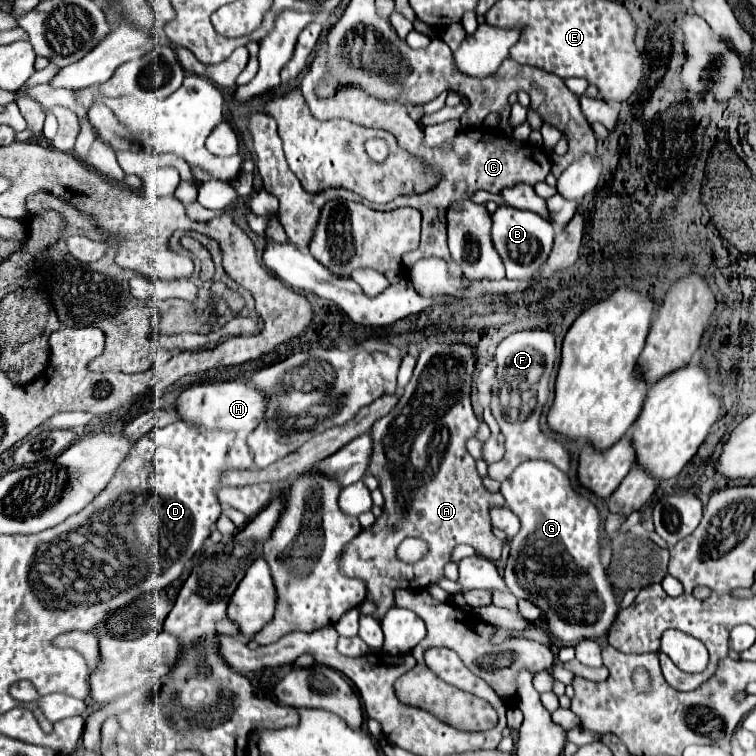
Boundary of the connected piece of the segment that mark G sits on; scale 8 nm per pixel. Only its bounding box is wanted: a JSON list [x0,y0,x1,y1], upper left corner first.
[501,460,619,646]

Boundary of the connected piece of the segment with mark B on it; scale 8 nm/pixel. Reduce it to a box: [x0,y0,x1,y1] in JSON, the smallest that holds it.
[493,206,555,280]

